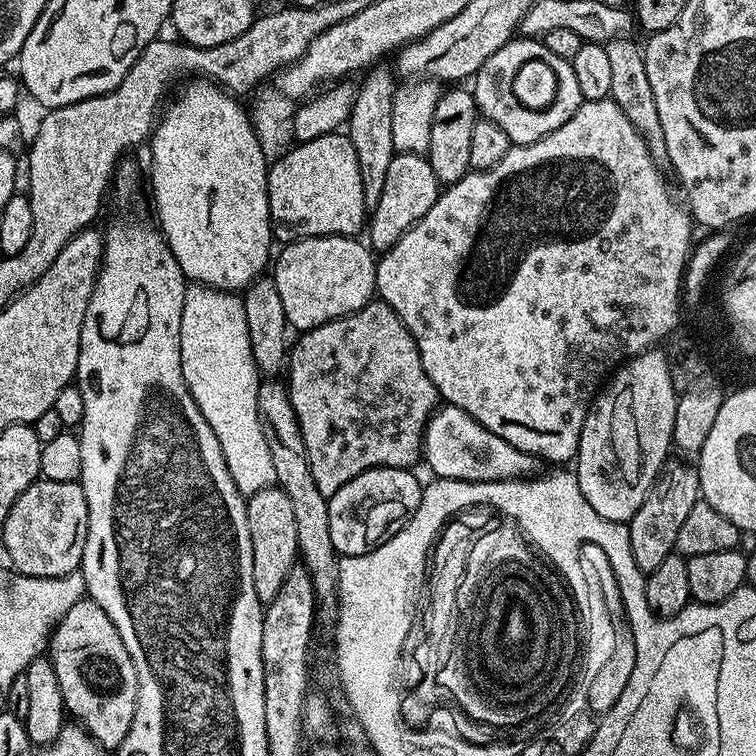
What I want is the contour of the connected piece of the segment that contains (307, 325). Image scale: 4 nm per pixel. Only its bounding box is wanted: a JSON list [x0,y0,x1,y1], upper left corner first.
[270,236,376,333]

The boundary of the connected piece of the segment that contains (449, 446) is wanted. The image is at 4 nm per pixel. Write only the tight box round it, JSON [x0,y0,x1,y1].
[422,403,542,482]

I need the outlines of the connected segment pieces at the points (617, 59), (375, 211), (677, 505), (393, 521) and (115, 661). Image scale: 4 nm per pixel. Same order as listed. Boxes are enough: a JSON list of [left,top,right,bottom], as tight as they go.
[[604,36,672,170],[366,152,442,254],[627,463,700,572],[328,468,421,556],[50,598,138,748]]

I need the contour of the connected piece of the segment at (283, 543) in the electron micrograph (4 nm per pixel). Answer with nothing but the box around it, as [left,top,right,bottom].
[246,486,298,606]

